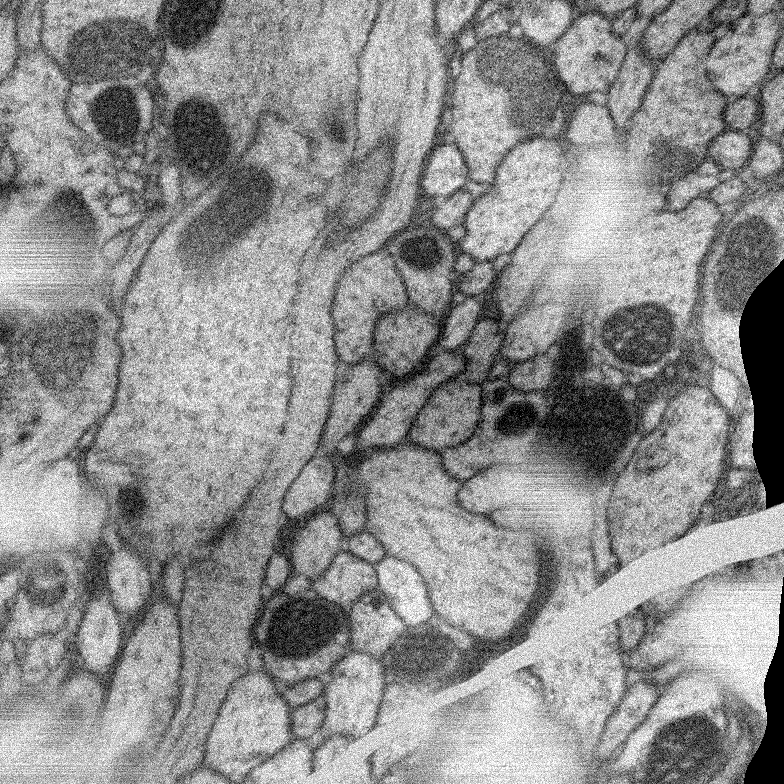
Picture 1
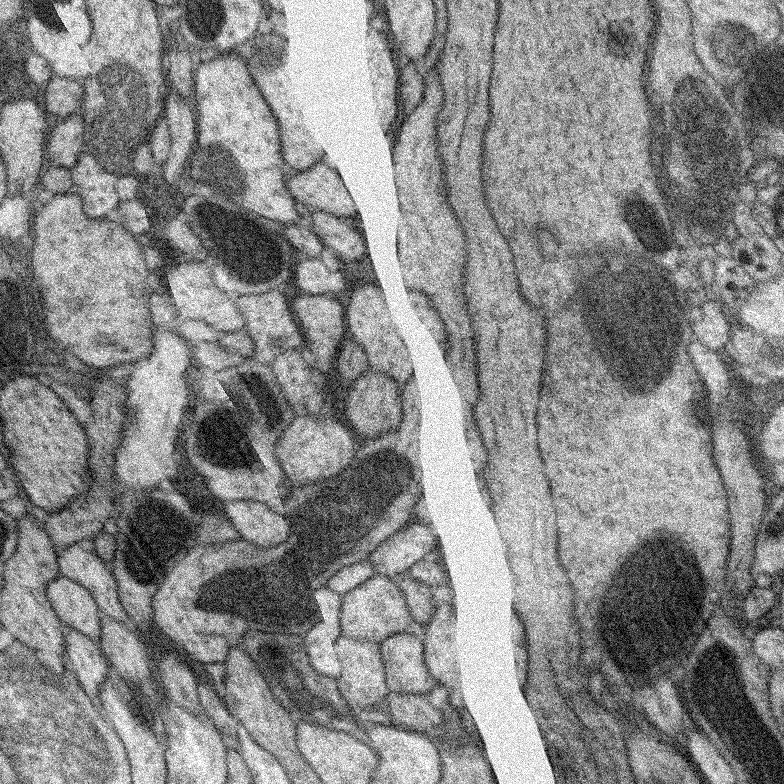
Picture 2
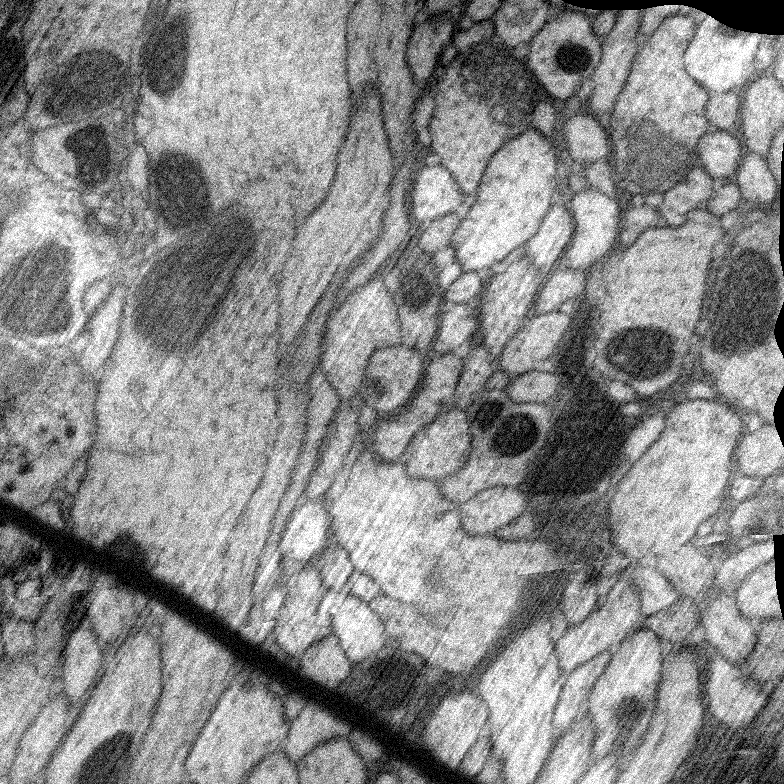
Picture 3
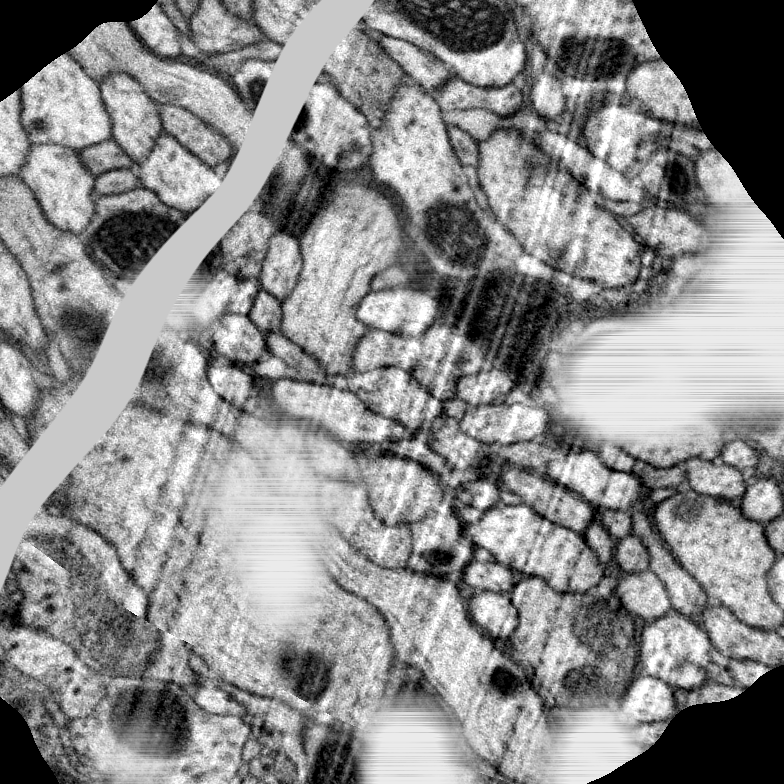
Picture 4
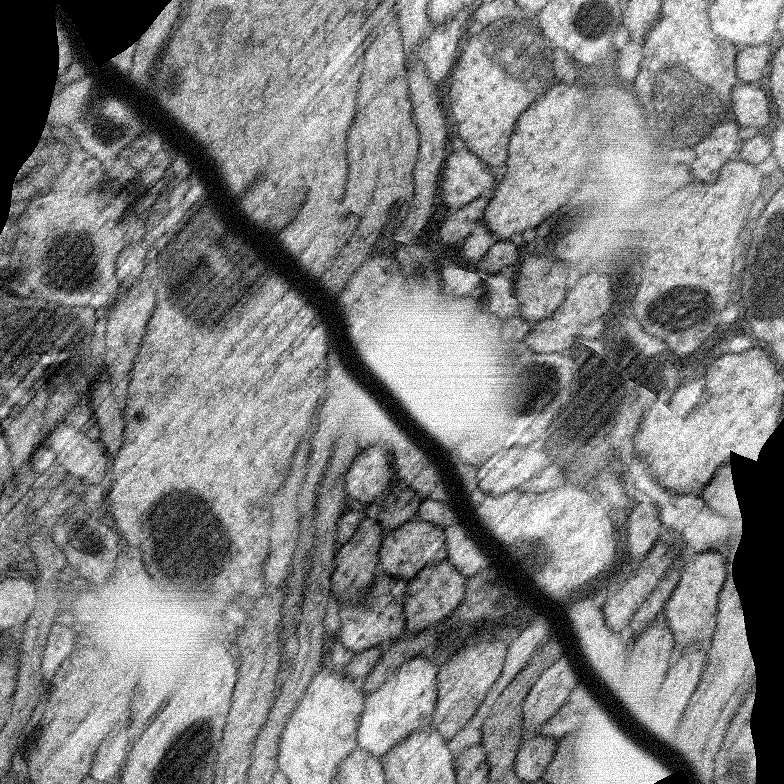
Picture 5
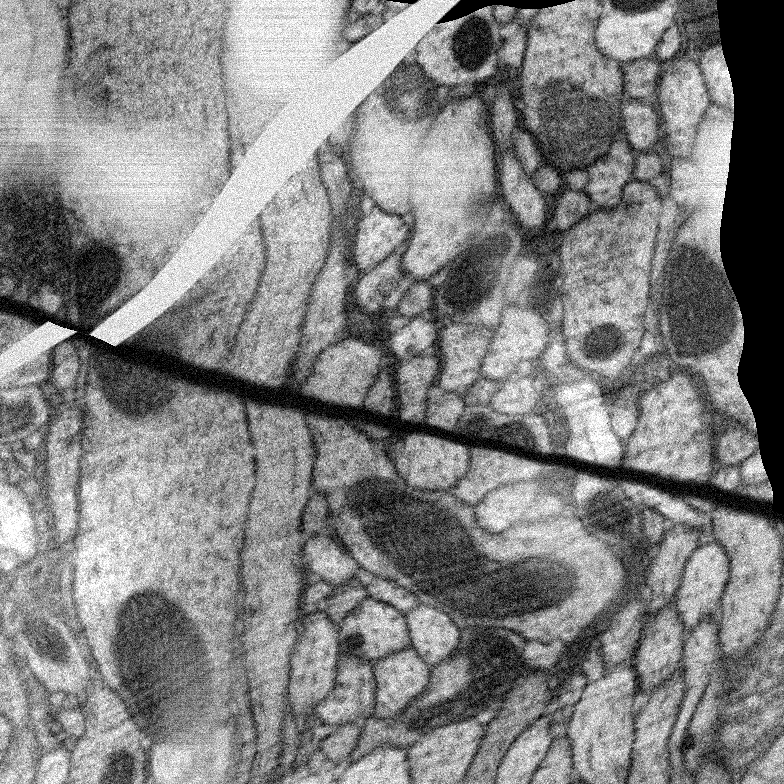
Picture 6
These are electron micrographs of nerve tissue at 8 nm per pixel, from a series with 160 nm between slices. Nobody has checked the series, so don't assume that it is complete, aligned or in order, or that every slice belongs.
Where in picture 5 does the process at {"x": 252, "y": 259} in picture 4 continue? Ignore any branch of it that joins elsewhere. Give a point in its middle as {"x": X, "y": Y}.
{"x": 434, "y": 592}

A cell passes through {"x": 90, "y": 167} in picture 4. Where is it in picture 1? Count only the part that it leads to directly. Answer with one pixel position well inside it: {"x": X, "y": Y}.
{"x": 305, "y": 720}

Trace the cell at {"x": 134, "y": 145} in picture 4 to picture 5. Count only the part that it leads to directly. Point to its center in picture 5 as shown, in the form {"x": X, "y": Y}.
{"x": 419, "y": 771}

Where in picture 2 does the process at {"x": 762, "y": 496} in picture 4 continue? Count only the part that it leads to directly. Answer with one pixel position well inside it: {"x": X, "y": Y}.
{"x": 66, "y": 143}

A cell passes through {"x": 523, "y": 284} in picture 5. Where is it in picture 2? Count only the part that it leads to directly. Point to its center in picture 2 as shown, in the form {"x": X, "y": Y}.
{"x": 271, "y": 323}

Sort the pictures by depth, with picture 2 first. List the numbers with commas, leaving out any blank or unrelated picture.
2, 6, 5, 3, 1, 4

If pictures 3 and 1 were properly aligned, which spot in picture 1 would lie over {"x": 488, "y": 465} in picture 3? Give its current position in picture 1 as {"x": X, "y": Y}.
{"x": 502, "y": 449}

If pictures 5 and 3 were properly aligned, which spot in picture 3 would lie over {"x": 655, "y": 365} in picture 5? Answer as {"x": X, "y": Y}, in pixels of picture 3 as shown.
{"x": 619, "y": 400}

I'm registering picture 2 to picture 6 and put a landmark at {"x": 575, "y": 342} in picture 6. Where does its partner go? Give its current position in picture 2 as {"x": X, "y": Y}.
{"x": 144, "y": 342}

